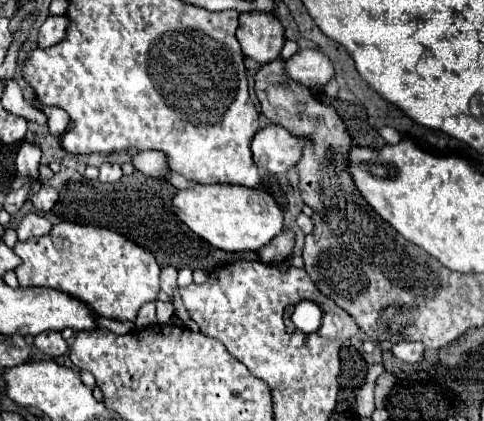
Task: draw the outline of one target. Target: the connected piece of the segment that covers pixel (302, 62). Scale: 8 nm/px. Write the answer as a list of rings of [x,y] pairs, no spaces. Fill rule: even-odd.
[[[298,50],[286,62],[286,74],[308,88],[314,88],[330,82],[336,72],[332,60],[320,50]]]

